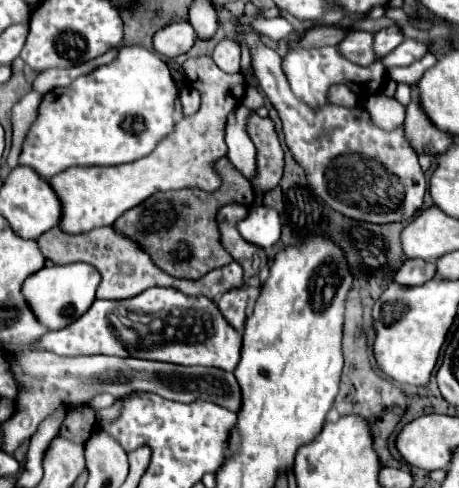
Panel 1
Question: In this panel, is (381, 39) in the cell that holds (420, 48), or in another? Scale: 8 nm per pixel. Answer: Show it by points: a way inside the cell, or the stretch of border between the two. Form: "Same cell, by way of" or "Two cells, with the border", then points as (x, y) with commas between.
Two cells, with the border (380, 60), (396, 49), (398, 45), (401, 45), (405, 38)

